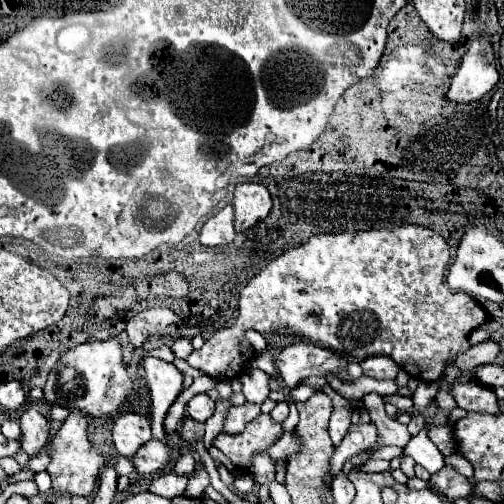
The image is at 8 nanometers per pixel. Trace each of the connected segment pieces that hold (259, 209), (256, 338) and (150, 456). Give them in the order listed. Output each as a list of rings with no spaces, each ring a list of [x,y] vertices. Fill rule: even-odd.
[[[242,182],[234,190],[234,226],[236,232],[252,228],[256,222],[264,220],[272,210],[272,198],[266,186],[256,182]]]
[[[248,330],[245,337],[253,346],[255,352],[263,353],[268,349],[268,345],[265,338],[255,330]]]
[[[148,440],[148,444],[144,444],[130,460],[138,474],[156,474],[166,466],[170,456],[172,456],[172,448],[166,442]]]

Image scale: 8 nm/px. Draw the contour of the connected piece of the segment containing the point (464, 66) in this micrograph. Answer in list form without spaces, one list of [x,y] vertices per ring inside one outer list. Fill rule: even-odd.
[[[486,34],[476,36],[470,48],[466,50],[456,76],[452,76],[452,84],[446,98],[450,102],[462,102],[462,104],[476,102],[496,86],[498,78],[500,74],[494,66],[494,52],[490,38]]]

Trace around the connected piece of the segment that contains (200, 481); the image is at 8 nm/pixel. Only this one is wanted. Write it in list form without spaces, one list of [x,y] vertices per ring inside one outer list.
[[[198,466],[198,470],[190,476],[190,480],[188,480],[188,486],[186,486],[186,492],[184,492],[184,496],[192,496],[192,498],[202,498],[202,494],[204,494],[204,490],[206,490],[206,486],[210,484],[210,478],[208,478],[208,472],[202,468],[202,466]]]

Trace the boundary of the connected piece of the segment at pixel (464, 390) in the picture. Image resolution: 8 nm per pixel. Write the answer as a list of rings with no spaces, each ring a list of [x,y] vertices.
[[[456,382],[450,388],[456,404],[464,410],[478,414],[500,414],[498,398],[494,390],[478,384],[478,382]]]

